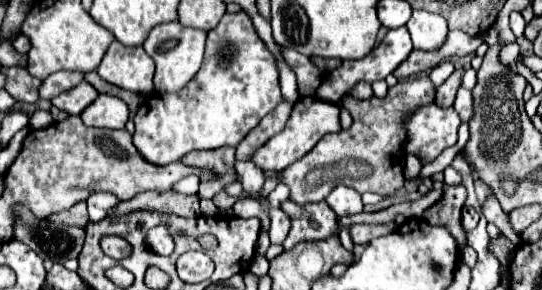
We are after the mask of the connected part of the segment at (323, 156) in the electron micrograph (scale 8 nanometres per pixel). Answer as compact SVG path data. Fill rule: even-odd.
M428 76L422 78L412 78L412 80L400 80L396 86L388 88L386 98L368 98L368 100L354 100L352 96L344 96L342 98L344 106L350 114L352 114L352 125L348 130L342 130L338 134L326 134L302 160L294 162L290 168L286 168L282 172L282 182L288 184L290 188L290 198L298 204L306 204L306 202L318 202L326 198L326 192L330 192L334 186L338 184L346 184L350 188L354 188L356 192L376 192L376 194L384 194L384 196L394 196L402 186L404 186L404 158L406 152L404 150L404 124L402 124L402 116L406 116L410 110L422 106L422 104L430 104L434 102L434 84ZM364 164L364 176L356 176L354 166L362 166Z

